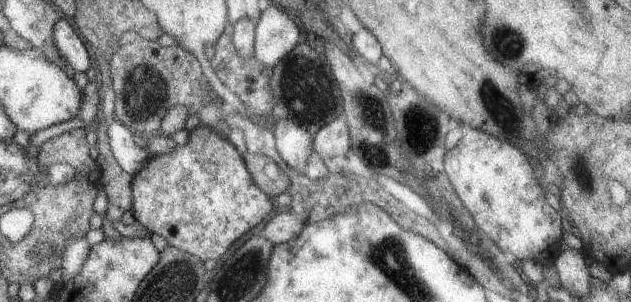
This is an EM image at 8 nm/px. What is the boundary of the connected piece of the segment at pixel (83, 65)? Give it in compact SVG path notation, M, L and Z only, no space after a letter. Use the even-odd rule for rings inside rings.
M63 17L56 23L53 41L75 73L87 73L91 69L91 55L85 47L85 41L77 35L75 27L68 20L67 17Z

